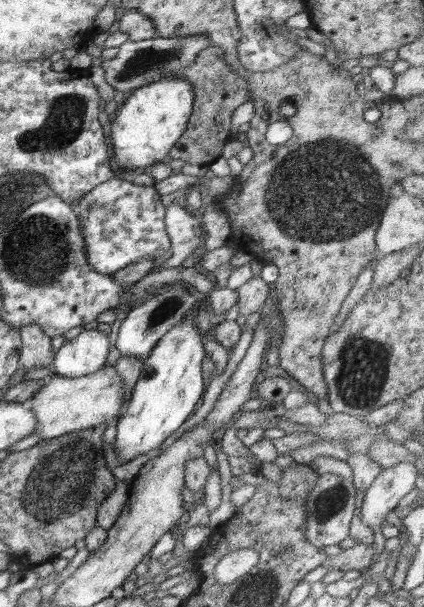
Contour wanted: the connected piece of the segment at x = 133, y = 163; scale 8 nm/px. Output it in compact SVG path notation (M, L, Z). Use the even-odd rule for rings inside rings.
M178 77L161 78L158 81L148 83L136 88L128 94L117 111L110 120L112 145L114 145L114 157L121 169L133 171L145 169L147 172L156 163L169 160L170 151L180 140L182 133L186 131L188 120L190 119L194 105L194 87L186 79Z

